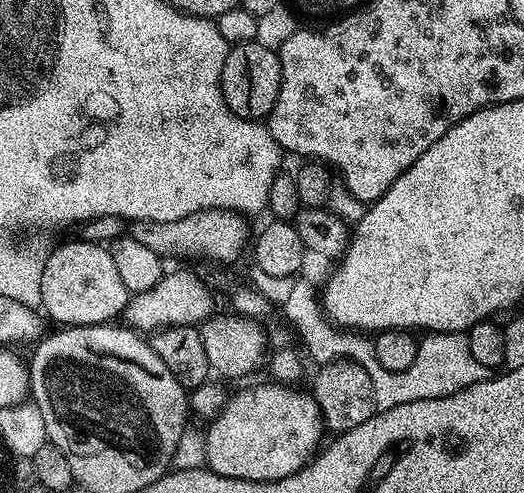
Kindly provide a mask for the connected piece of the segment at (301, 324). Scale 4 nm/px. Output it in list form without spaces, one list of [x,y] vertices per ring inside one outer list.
[[[303,277],[295,279],[293,290],[281,305],[281,311],[289,322],[295,326],[303,347],[315,365],[332,363],[335,359],[351,359],[365,373],[369,373],[369,381],[373,381],[375,394],[375,410],[393,409],[397,405],[405,405],[409,401],[429,401],[456,395],[461,389],[469,389],[469,385],[477,385],[481,381],[492,378],[492,368],[481,365],[469,350],[466,334],[453,331],[436,331],[427,333],[419,339],[417,357],[413,365],[404,371],[390,371],[377,361],[375,344],[366,334],[355,329],[344,329],[336,325],[325,314],[321,306],[317,287],[306,283]]]

